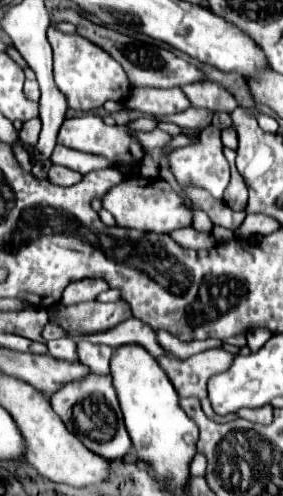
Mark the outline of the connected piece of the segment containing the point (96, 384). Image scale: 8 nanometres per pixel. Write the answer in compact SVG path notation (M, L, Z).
M91 372L81 380L73 380L51 396L51 406L61 416L67 430L75 434L91 452L109 460L123 458L129 452L131 438L123 424L123 414L111 384L111 376L99 376Z

